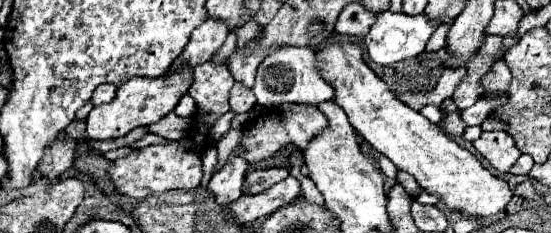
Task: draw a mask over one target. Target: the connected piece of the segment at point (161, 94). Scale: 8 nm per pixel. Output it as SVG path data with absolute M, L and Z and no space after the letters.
M191 68L179 70L175 74L165 74L159 78L139 78L139 76L131 78L129 82L125 82L123 86L117 88L117 96L113 98L113 102L109 102L105 106L97 106L89 112L87 134L95 140L113 140L113 138L125 136L133 128L149 126L149 124L161 120L163 116L167 116L177 106L181 96L187 94L191 84L193 84Z

